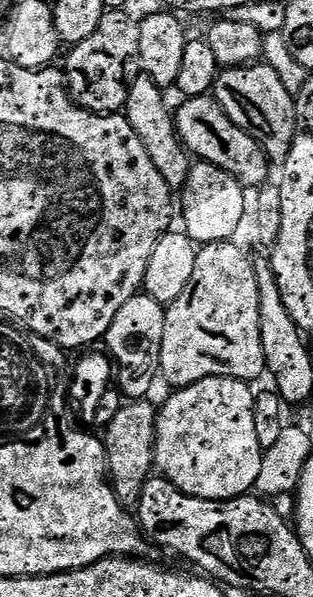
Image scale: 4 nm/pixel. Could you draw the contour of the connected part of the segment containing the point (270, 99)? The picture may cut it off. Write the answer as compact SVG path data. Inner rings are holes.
M254 63L222 68L211 93L223 107L231 123L247 131L247 135L251 135L251 139L259 143L274 166L284 165L297 130L297 103L294 94L283 87L279 75L275 75L269 64Z

